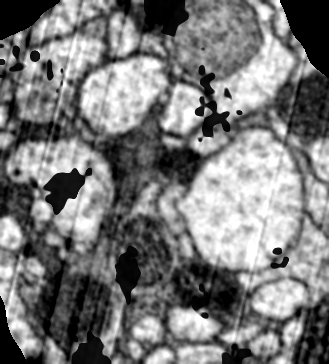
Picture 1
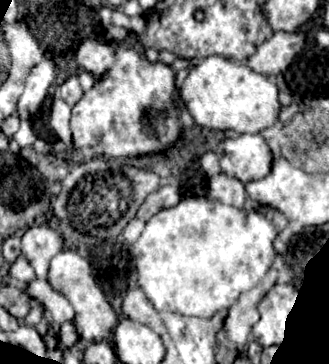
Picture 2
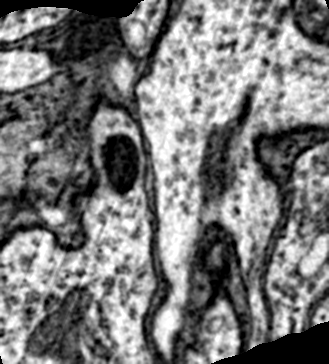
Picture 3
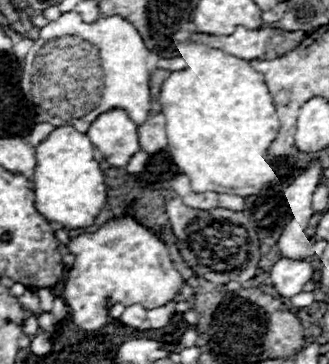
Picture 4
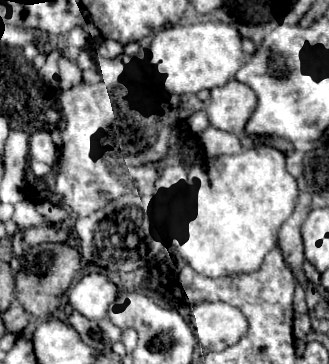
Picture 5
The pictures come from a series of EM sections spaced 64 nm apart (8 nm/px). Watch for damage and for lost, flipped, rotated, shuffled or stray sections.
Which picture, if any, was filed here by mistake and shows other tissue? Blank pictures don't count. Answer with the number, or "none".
3

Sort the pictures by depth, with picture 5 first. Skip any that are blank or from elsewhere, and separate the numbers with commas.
5, 2, 4, 1

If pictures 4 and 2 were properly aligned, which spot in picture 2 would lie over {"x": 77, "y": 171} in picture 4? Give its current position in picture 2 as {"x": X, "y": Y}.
{"x": 226, "y": 108}

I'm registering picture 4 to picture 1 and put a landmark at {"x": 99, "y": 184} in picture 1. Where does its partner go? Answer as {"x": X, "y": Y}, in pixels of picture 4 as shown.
{"x": 141, "y": 251}

